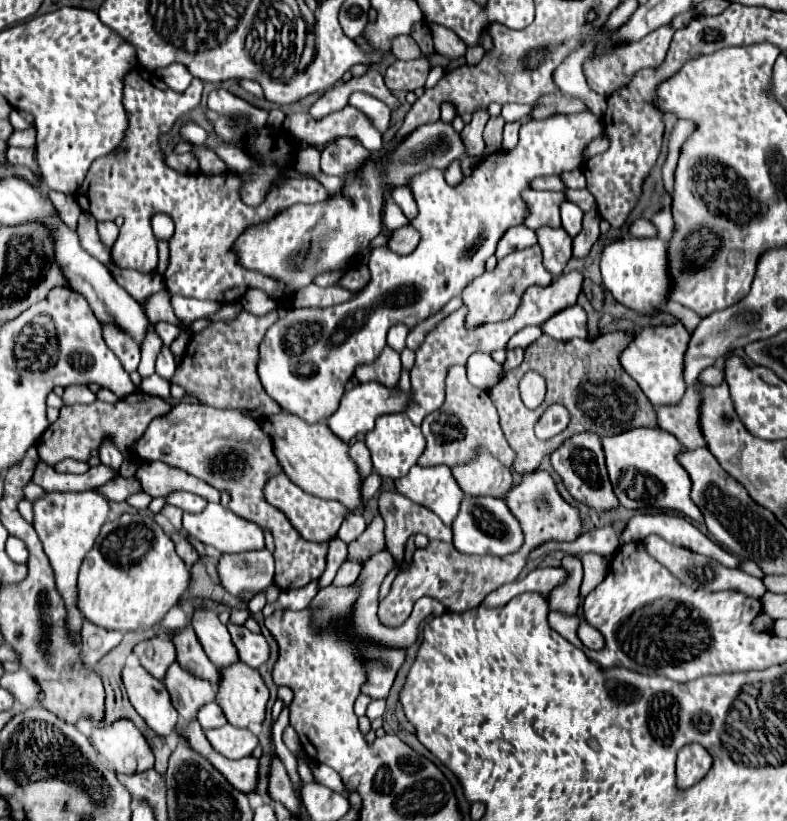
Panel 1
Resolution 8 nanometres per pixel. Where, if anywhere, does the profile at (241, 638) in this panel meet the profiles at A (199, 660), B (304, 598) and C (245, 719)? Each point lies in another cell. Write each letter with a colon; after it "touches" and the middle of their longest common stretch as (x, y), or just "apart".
A: apart
B: apart
C: touches (249, 665)

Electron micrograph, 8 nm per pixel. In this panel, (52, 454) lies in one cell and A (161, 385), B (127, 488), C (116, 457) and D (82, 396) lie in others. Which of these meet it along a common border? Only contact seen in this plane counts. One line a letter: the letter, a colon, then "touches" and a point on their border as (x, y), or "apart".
A: touches (155, 395)
B: touches (125, 476)
C: touches (118, 449)
D: touches (81, 403)

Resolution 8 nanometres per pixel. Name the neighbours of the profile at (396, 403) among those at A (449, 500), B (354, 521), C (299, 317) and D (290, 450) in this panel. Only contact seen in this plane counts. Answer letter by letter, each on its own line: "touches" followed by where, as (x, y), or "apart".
A: apart
B: apart
C: touches (339, 402)
D: touches (339, 437)

